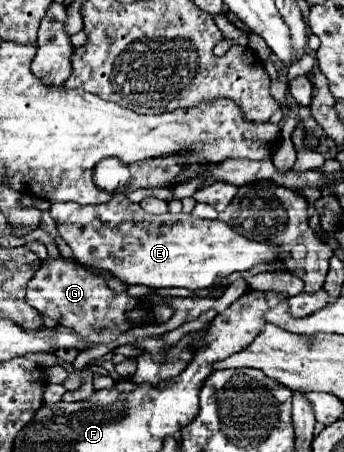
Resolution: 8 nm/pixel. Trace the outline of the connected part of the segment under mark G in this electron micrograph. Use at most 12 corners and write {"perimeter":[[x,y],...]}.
{"perimeter":[[48,257],[26,301],[92,344],[130,329],[140,307],[102,277]]}

